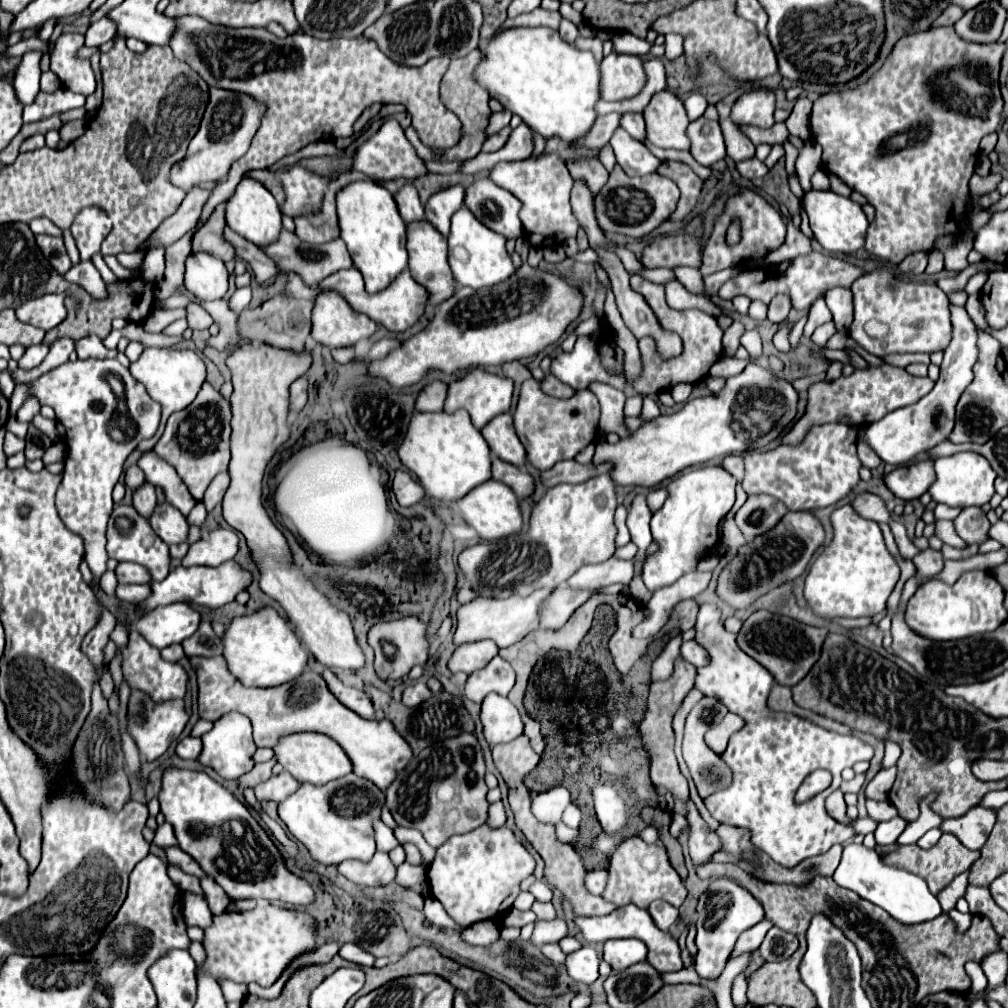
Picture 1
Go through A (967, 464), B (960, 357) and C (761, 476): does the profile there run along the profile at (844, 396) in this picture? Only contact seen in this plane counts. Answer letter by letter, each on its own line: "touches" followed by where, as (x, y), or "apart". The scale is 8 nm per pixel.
A: apart
B: touches (903, 406)
C: touches (807, 432)

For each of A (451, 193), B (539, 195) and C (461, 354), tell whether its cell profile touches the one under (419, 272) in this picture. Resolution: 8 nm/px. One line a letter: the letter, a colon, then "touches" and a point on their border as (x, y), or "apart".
A: touches (434, 227)
B: apart
C: touches (448, 297)

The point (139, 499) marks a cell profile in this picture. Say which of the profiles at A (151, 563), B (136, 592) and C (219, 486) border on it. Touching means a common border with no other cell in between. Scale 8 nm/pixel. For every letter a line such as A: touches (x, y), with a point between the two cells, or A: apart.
A: touches (137, 512)
B: apart
C: apart

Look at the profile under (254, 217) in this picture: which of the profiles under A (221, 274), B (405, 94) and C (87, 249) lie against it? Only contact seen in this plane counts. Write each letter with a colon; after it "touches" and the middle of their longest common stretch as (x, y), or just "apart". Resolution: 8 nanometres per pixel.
A: apart
B: touches (235, 188)
C: apart

